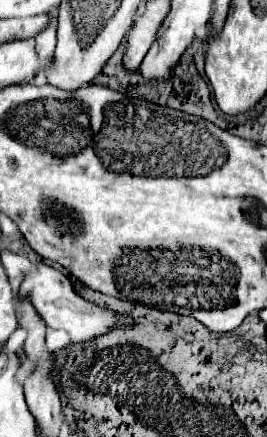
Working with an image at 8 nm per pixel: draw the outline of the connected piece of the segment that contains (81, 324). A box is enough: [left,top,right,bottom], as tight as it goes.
[17,263,131,343]

